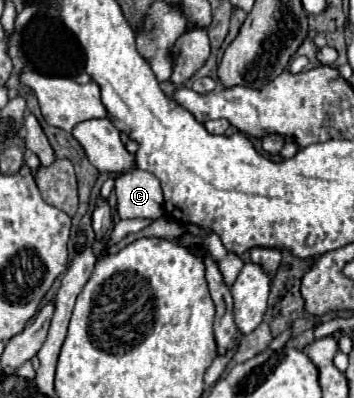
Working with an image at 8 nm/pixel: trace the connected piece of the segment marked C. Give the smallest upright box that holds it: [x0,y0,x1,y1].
[116,170,162,218]

